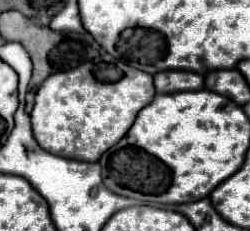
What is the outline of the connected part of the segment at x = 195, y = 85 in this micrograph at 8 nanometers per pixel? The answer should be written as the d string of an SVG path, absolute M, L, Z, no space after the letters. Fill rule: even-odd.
M161 71L155 75L157 93L199 91L203 89L203 77L191 71Z

